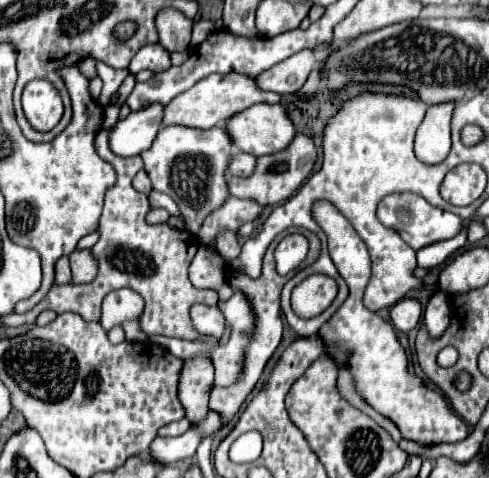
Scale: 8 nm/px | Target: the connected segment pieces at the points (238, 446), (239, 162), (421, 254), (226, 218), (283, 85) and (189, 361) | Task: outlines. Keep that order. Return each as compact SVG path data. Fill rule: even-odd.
M245 432L243 436L239 436L231 450L229 450L229 458L233 462L255 462L261 454L261 444L263 444L263 438L259 432Z
M237 152L235 158L231 160L229 174L233 174L233 176L249 176L249 174L253 174L253 162L255 162L255 158L251 154Z
M463 220L463 226L461 226L461 230L459 230L457 236L421 248L416 253L418 267L432 269L443 264L455 250L463 248L463 246L465 246L465 240L467 240L467 228L469 228L469 224L471 224L471 222L465 222L465 220Z
M231 196L221 208L217 208L211 216L207 216L197 238L203 246L207 246L211 240L215 240L219 230L227 228L227 230L237 232L241 228L241 224L255 220L263 210L265 210L265 206L261 206L249 198L233 198Z
M301 50L277 66L261 72L255 82L259 90L271 90L277 94L295 94L307 80L309 72L317 66L313 50Z
M193 356L183 360L179 378L179 400L187 410L191 422L199 422L209 412L207 402L213 390L213 362L205 356Z

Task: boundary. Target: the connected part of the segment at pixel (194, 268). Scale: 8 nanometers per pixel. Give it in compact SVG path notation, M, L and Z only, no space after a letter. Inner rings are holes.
M199 248L191 266L189 266L189 280L195 288L213 288L219 294L219 300L227 300L233 290L225 280L225 266L219 254L209 252L207 248Z

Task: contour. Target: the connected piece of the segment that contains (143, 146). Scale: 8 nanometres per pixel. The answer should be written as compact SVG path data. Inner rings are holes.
M153 104L139 112L131 112L125 120L119 120L109 132L109 148L117 156L139 156L149 150L153 138L161 128L163 106Z

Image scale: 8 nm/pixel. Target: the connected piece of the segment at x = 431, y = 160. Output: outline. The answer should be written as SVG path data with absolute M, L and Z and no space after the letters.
M455 104L429 106L427 114L417 128L415 156L425 164L439 164L449 156L451 150L451 114Z

